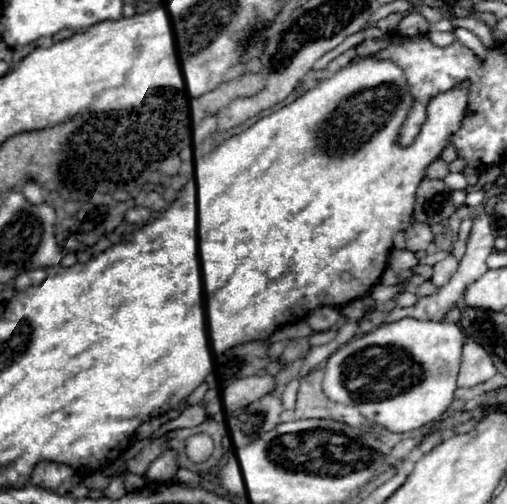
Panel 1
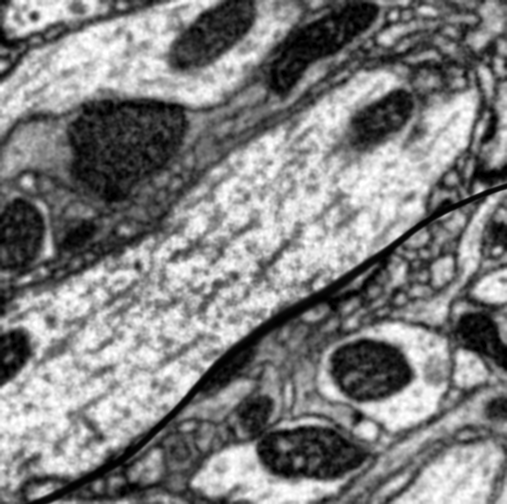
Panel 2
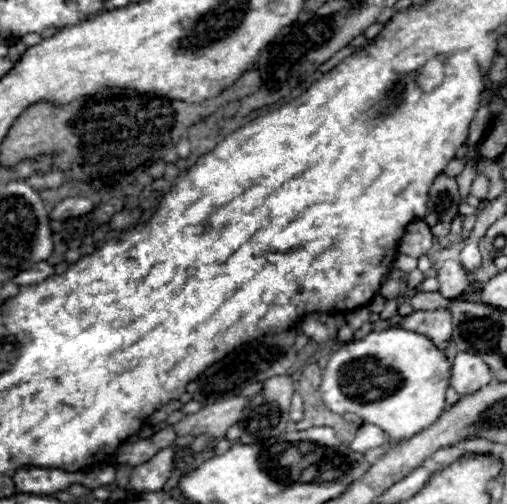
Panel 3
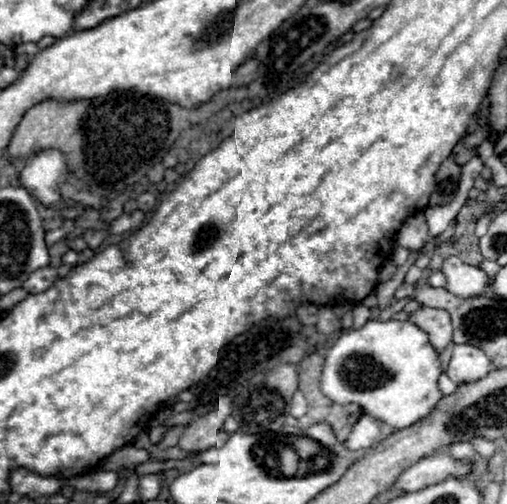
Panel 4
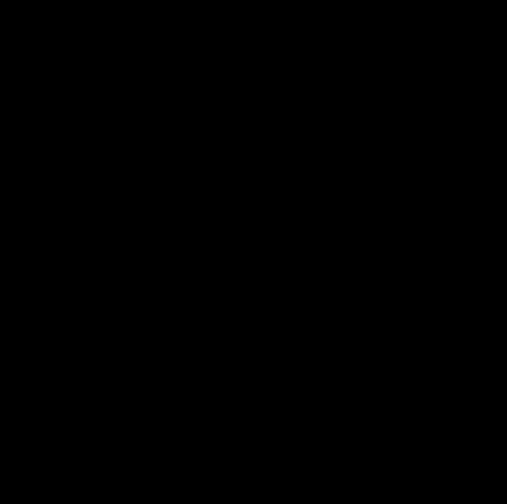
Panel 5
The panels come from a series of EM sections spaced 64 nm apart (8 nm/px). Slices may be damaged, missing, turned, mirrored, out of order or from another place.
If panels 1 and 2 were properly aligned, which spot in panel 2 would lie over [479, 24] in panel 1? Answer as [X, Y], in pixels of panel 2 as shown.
[484, 40]

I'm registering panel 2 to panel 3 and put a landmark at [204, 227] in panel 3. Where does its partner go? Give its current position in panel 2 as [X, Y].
[209, 236]

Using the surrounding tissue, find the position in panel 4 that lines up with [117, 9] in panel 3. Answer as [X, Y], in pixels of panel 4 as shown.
[117, 16]

